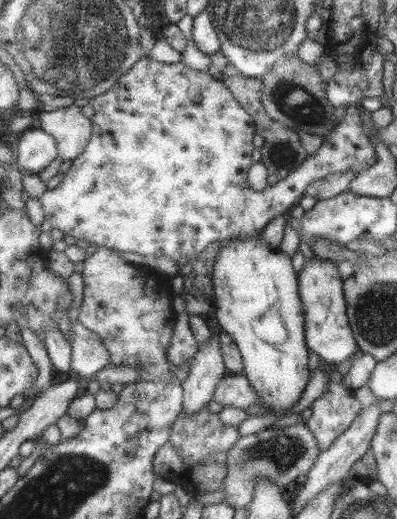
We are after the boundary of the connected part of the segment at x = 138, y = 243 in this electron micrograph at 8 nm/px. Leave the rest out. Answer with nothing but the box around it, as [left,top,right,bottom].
[35,57,377,260]

